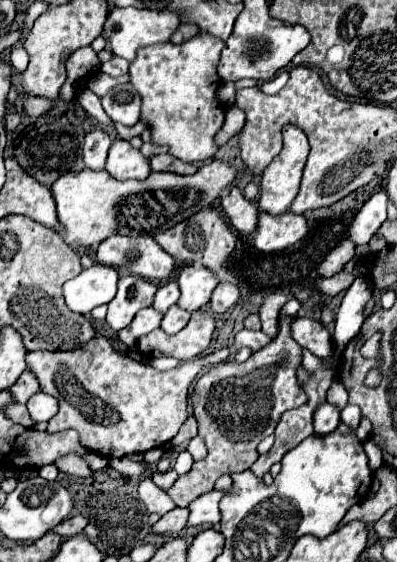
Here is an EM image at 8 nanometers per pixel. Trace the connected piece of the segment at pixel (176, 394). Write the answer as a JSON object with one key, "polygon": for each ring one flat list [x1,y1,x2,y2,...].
{"polygon":[[239,330,235,332,231,346,207,354,195,362,185,362,169,372,159,372,149,364,135,362,127,354,117,352,107,338,97,334,85,346,69,352,29,352,27,366,39,378,41,392,47,392,59,400,61,418,51,418,47,432,73,428,79,432,81,444,87,446,87,450,99,452,107,458,121,458,165,446,179,432,181,424,187,420,187,388,203,366,225,361,231,350,238,352,235,357,237,363,244,362,253,352,267,346,269,340,271,338,261,330]]}

